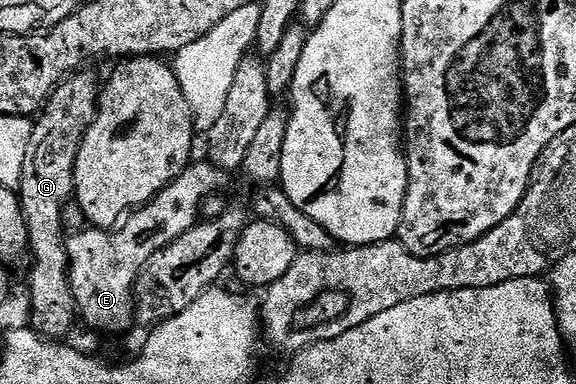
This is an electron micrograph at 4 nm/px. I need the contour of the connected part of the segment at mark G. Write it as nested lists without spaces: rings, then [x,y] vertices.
[[[82,69],[69,76],[52,95],[49,96],[44,107],[41,108],[33,124],[29,155],[26,158],[25,171],[22,173],[19,198],[21,212],[25,218],[25,228],[29,234],[29,251],[33,255],[33,272],[29,275],[29,303],[33,306],[32,326],[54,341],[64,340],[65,335],[73,331],[73,326],[79,323],[79,310],[77,306],[74,285],[69,275],[69,249],[67,246],[67,232],[63,223],[65,207],[75,199],[75,165],[79,157],[79,149],[83,145],[83,137],[87,129],[97,119],[99,106],[99,83],[89,72]]]

